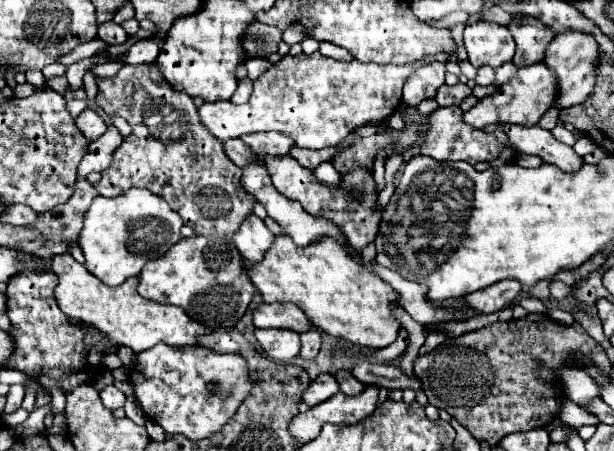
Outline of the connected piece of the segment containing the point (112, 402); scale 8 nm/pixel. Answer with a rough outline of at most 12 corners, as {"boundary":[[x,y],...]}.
{"boundary":[[106,386],[100,398],[108,410],[122,408],[126,396],[116,386]]}

